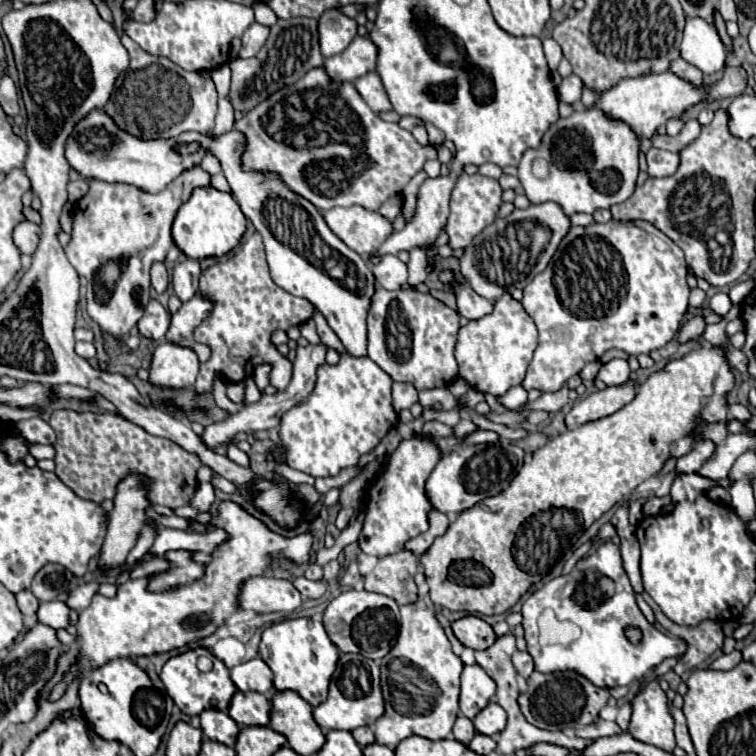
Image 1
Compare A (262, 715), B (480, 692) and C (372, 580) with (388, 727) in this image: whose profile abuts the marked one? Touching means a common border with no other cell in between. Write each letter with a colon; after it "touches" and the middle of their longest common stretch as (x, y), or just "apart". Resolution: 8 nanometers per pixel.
A: apart
B: touches (459, 690)
C: touches (410, 603)

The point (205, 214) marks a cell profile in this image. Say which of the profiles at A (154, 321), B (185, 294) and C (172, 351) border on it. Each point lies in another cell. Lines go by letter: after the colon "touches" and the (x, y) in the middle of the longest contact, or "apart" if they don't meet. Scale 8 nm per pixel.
A: apart
B: touches (190, 258)
C: apart

